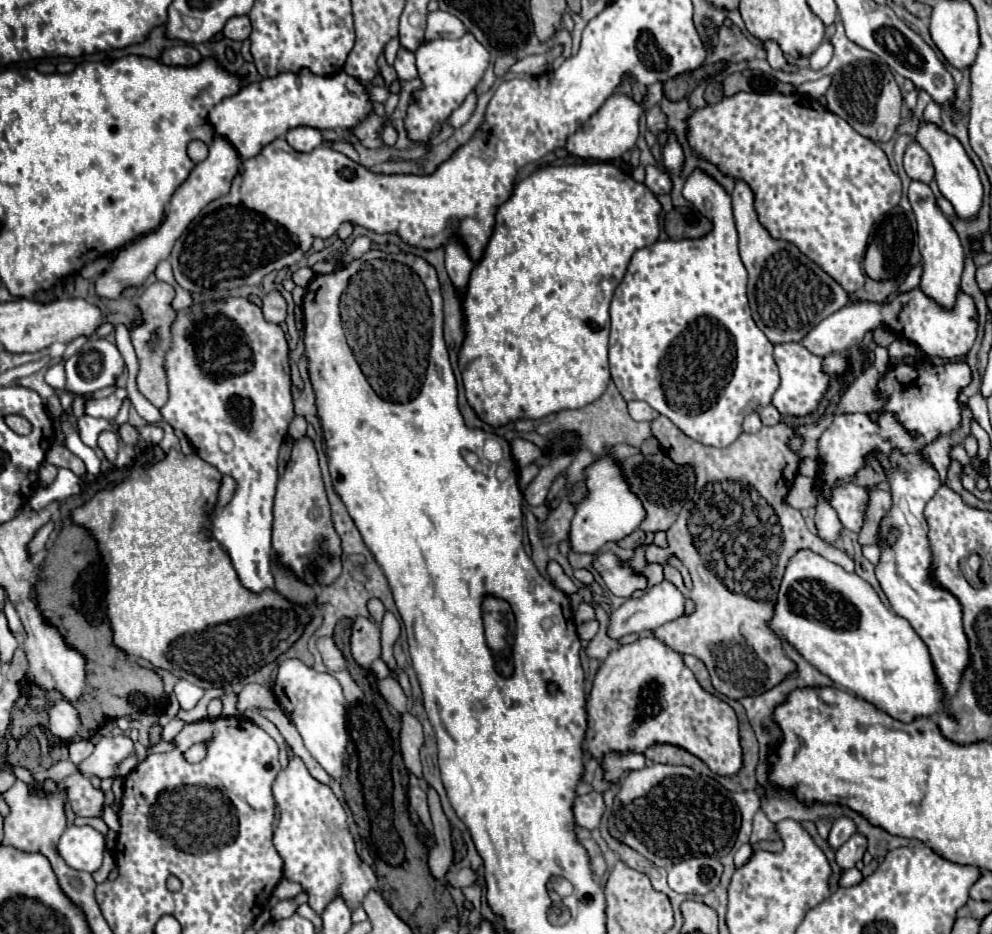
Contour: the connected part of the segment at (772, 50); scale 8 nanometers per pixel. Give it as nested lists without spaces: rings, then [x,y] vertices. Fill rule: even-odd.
[[[766,39],[766,41],[762,41],[762,45],[760,45],[760,47],[766,51],[766,55],[768,55],[768,63],[770,63],[774,69],[794,71],[794,67],[786,63],[786,59],[784,59],[784,53],[782,53],[782,49],[776,45],[776,41],[772,41],[772,39]]]

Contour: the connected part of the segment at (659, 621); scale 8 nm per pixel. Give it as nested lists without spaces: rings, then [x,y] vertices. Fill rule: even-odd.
[[[662,581],[646,591],[640,599],[626,599],[622,607],[612,611],[608,633],[620,639],[630,633],[652,631],[668,621],[684,615],[684,595],[670,583]]]

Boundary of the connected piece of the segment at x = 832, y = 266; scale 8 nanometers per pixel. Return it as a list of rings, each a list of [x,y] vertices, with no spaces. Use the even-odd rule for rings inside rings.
[[[736,93],[720,103],[694,111],[688,141],[698,155],[716,163],[722,173],[744,179],[756,195],[756,211],[774,239],[786,239],[830,273],[848,293],[864,287],[862,259],[874,221],[900,203],[902,183],[890,169],[884,151],[852,129],[842,117],[830,113],[816,99],[792,93]]]

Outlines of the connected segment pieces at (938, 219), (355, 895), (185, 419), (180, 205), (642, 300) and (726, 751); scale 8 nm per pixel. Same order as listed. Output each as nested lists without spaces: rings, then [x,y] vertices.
[[[912,181],[908,189],[908,199],[912,203],[916,221],[918,221],[918,247],[922,255],[922,275],[920,275],[920,289],[926,297],[934,299],[942,309],[954,309],[956,297],[960,293],[960,277],[964,269],[964,249],[962,243],[952,229],[950,221],[938,209],[934,195],[926,183]]]
[[[300,757],[290,759],[288,769],[280,771],[272,785],[276,803],[280,807],[280,823],[274,831],[274,845],[284,859],[284,877],[302,883],[308,891],[310,907],[322,913],[326,901],[334,893],[342,893],[350,901],[350,909],[362,905],[366,889],[376,887],[374,871],[362,863],[354,849],[354,839],[348,831],[346,813],[330,787],[318,783],[306,769]]]
[[[224,297],[218,301],[206,301],[190,305],[176,311],[172,323],[172,345],[166,351],[164,359],[166,379],[168,379],[168,401],[160,407],[160,415],[174,429],[182,431],[194,451],[218,471],[232,475],[238,483],[238,489],[232,501],[220,509],[214,517],[212,531],[214,537],[228,551],[240,581],[254,593],[274,587],[274,577],[270,571],[272,557],[272,503],[276,493],[276,461],[278,449],[288,433],[288,425],[294,417],[292,403],[292,381],[290,381],[290,357],[288,341],[280,325],[268,323],[262,315],[262,309],[250,303],[246,297]]]
[[[216,135],[214,141],[210,143],[208,147],[208,157],[204,161],[200,161],[194,171],[190,173],[190,177],[176,189],[176,193],[172,195],[172,201],[170,201],[170,207],[168,207],[168,213],[166,213],[166,219],[162,221],[162,225],[140,237],[138,241],[126,245],[118,257],[114,259],[112,267],[98,277],[96,281],[96,295],[98,297],[106,297],[106,299],[118,299],[122,289],[130,287],[130,285],[142,285],[144,279],[156,269],[156,265],[164,259],[168,259],[170,251],[172,251],[172,245],[174,241],[184,233],[184,229],[190,225],[190,221],[214,199],[226,195],[230,191],[230,185],[232,185],[232,179],[236,177],[238,173],[238,167],[242,163],[242,157],[238,155],[238,151],[232,147],[232,143],[222,137],[222,135]]]
[[[694,169],[686,179],[684,197],[692,201],[702,215],[710,217],[714,229],[702,239],[656,241],[632,255],[610,304],[610,372],[618,391],[628,401],[646,401],[688,437],[704,445],[728,447],[742,433],[742,419],[772,401],[780,377],[772,357],[772,343],[756,327],[748,307],[748,273],[738,255],[738,233],[730,195],[714,177]]]
[[[654,635],[642,637],[634,643],[620,645],[600,665],[592,693],[586,703],[588,709],[588,733],[584,739],[584,753],[588,757],[600,757],[610,751],[618,753],[644,753],[652,745],[676,745],[702,759],[712,773],[722,777],[734,777],[742,769],[742,747],[738,739],[738,721],[728,703],[716,695],[706,693],[694,673],[686,667],[680,653],[670,649]]]

